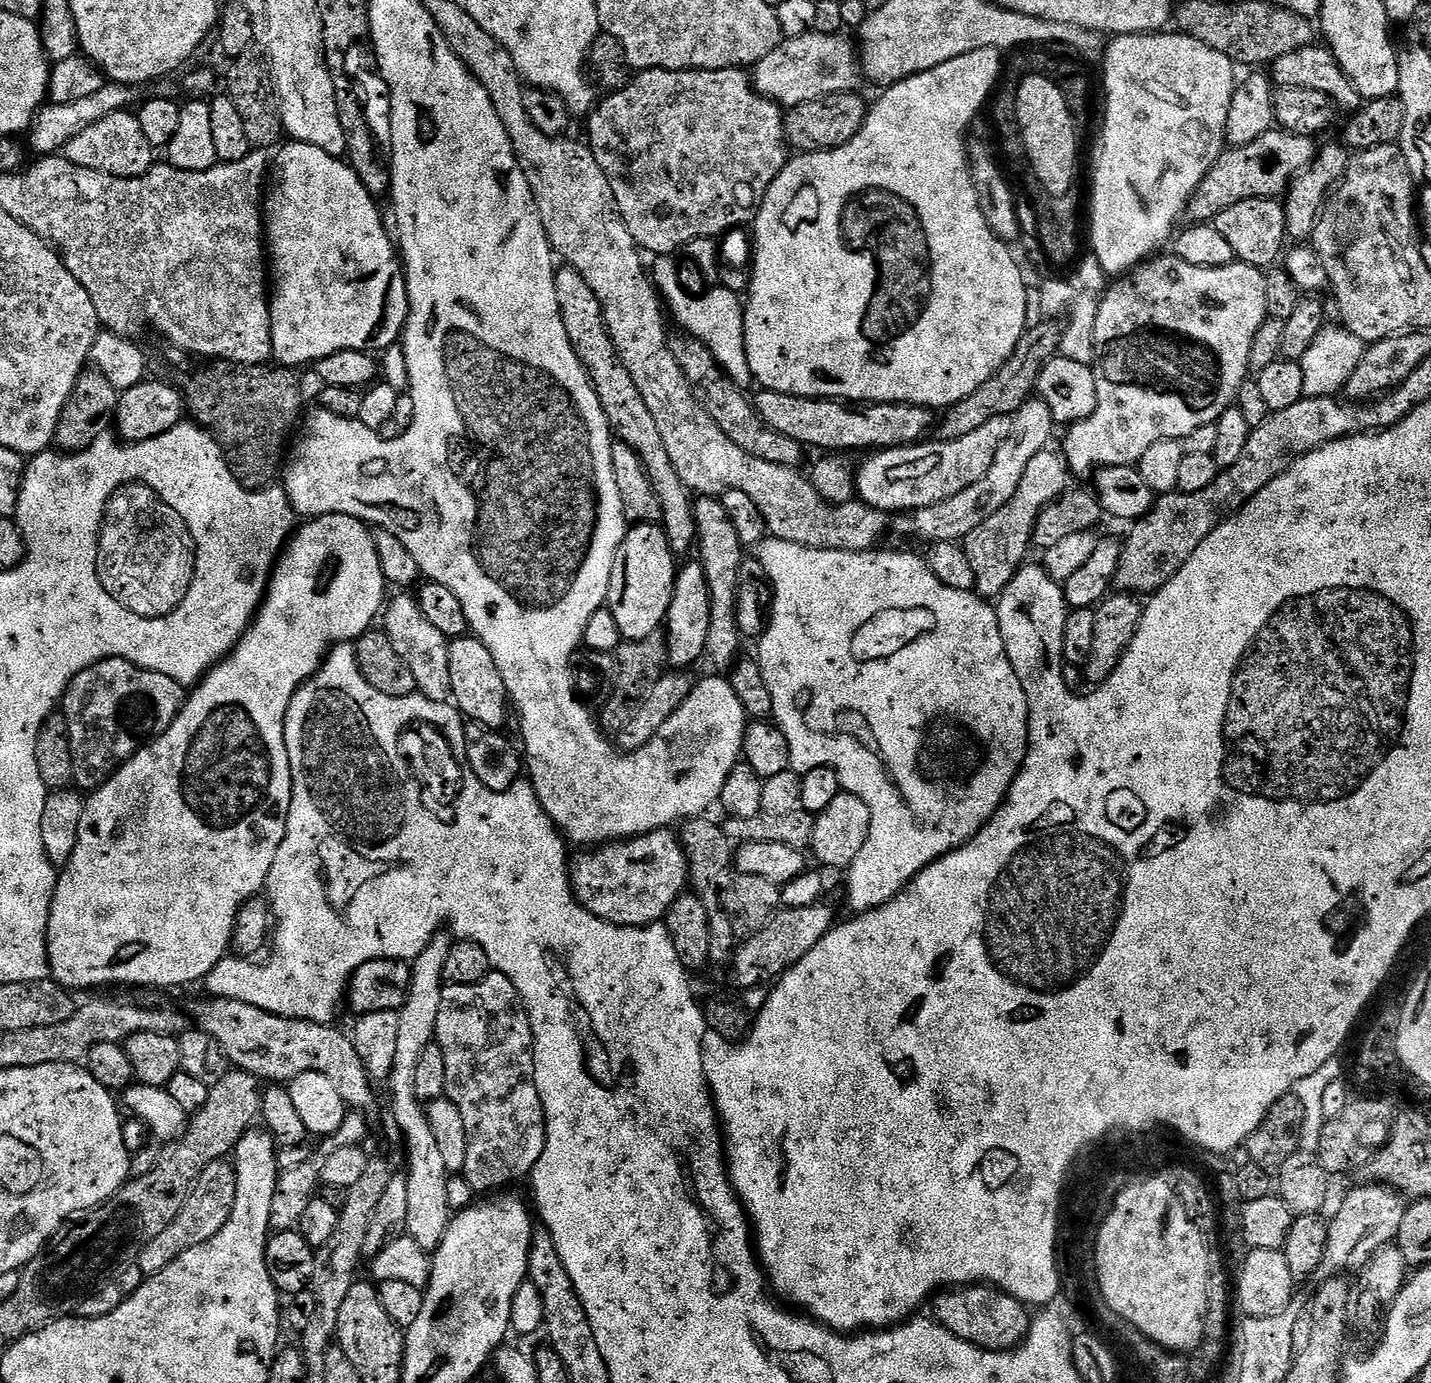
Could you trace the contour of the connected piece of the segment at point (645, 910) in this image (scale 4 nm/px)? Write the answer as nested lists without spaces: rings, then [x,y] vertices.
[[[672,830],[647,832],[632,836],[629,840],[613,840],[593,847],[585,856],[575,857],[574,875],[571,877],[576,901],[590,910],[598,918],[611,924],[623,924],[625,928],[642,928],[645,924],[663,921],[670,906],[677,898],[685,895],[688,883],[688,859],[684,857],[684,847],[680,845],[679,835]]]

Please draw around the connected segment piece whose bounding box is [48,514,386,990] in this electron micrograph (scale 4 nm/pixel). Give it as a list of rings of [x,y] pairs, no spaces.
[[[330,514],[329,516],[318,516],[309,519],[307,522],[301,523],[295,529],[294,535],[289,539],[281,557],[276,561],[272,569],[272,578],[268,581],[267,593],[244,637],[236,641],[231,652],[210,671],[204,675],[204,679],[199,684],[195,685],[187,693],[184,705],[179,714],[174,718],[174,722],[170,722],[170,730],[166,730],[166,734],[159,736],[157,740],[150,740],[147,744],[141,746],[132,755],[125,764],[121,764],[111,776],[108,777],[107,782],[100,788],[95,789],[85,799],[84,809],[82,810],[82,822],[78,822],[78,846],[74,846],[74,854],[70,854],[70,862],[57,875],[56,893],[53,895],[53,902],[50,906],[50,922],[48,924],[48,971],[51,979],[56,983],[69,990],[77,990],[76,988],[96,988],[99,984],[141,984],[144,988],[180,988],[183,984],[192,984],[203,981],[204,977],[210,974],[210,970],[214,970],[220,966],[221,960],[229,955],[230,945],[232,942],[232,932],[236,929],[236,916],[240,913],[240,908],[243,904],[250,900],[255,900],[265,891],[268,883],[268,875],[270,874],[270,866],[274,866],[274,854],[278,854],[278,846],[282,846],[282,838],[286,838],[286,822],[290,818],[290,798],[292,797],[292,771],[290,770],[290,754],[286,754],[286,738],[284,737],[284,723],[286,722],[286,710],[290,706],[290,702],[294,698],[296,691],[302,687],[310,677],[315,676],[320,665],[324,663],[329,652],[338,644],[346,644],[355,642],[373,627],[372,624],[377,623],[378,617],[381,615],[382,609],[385,607],[386,599],[384,600],[384,588],[386,589],[386,581],[382,574],[382,562],[378,558],[378,550],[374,546],[374,538],[372,537],[373,529],[365,524],[356,516],[347,516],[346,514]]]

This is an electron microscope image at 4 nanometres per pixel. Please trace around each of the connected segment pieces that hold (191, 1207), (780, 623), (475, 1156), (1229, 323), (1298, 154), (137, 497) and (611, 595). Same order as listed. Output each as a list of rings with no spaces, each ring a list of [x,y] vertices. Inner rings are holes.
[[[227,1159],[210,1162],[210,1166],[206,1166],[206,1170],[202,1170],[198,1182],[186,1198],[186,1206],[182,1206],[178,1218],[174,1218],[174,1222],[170,1222],[170,1226],[166,1226],[166,1230],[162,1230],[162,1234],[158,1234],[158,1238],[154,1238],[140,1251],[138,1263],[142,1274],[146,1278],[158,1274],[162,1270],[166,1270],[166,1266],[170,1266],[170,1262],[174,1262],[174,1258],[186,1254],[186,1250],[194,1250],[194,1246],[202,1246],[202,1242],[210,1242],[210,1238],[214,1238],[214,1234],[218,1234],[218,1230],[222,1230],[222,1226],[226,1226],[236,1205],[237,1194],[238,1182],[235,1167]]]
[[[775,538],[765,539],[759,545],[758,559],[762,566],[766,566],[766,574],[772,583],[772,615],[768,618],[768,629],[758,641],[760,653],[758,659],[762,666],[762,678],[766,678],[766,686],[770,690],[770,698],[774,698],[774,710],[772,711],[776,727],[786,734],[786,742],[790,746],[790,768],[793,772],[801,774],[814,770],[815,768],[832,768],[838,774],[840,787],[843,791],[854,794],[866,802],[866,806],[872,815],[870,834],[866,838],[866,846],[862,846],[860,856],[854,858],[851,868],[847,869],[848,876],[848,904],[853,908],[853,913],[870,912],[874,908],[880,908],[886,902],[890,902],[902,889],[906,887],[920,871],[930,866],[938,858],[942,858],[948,852],[961,848],[966,842],[973,840],[983,828],[990,822],[990,818],[999,810],[1004,801],[1008,799],[1008,791],[1014,782],[1014,778],[1020,773],[1022,762],[1028,753],[1028,703],[1026,702],[1026,690],[1022,690],[1022,682],[1018,674],[1014,674],[1014,666],[1010,666],[1010,658],[1006,658],[1006,646],[1002,642],[1002,630],[998,626],[996,609],[987,599],[977,595],[975,591],[963,592],[946,586],[930,570],[927,559],[923,555],[915,556],[912,552],[880,552],[881,550],[869,550],[867,552],[835,552],[825,548],[807,548],[794,542],[786,542]]]
[[[498,971],[489,972],[482,982],[477,984],[448,984],[442,990],[442,1006],[438,1009],[438,1026],[436,1027],[435,1044],[442,1050],[442,1058],[446,1058],[446,1090],[444,1096],[462,1113],[462,1122],[466,1122],[466,1166],[464,1167],[463,1176],[466,1182],[470,1182],[473,1193],[488,1192],[484,1194],[496,1194],[507,1184],[512,1184],[515,1180],[527,1181],[532,1175],[534,1166],[538,1158],[542,1158],[542,1150],[548,1141],[546,1134],[546,1114],[542,1110],[542,1098],[538,1098],[538,1086],[534,1082],[534,1034],[530,1026],[528,1010],[524,1006],[524,1000],[514,990],[514,982],[506,978]]]
[[[1174,254],[1157,255],[1147,262],[1135,267],[1131,272],[1121,275],[1115,281],[1116,284],[1108,293],[1104,300],[1098,303],[1098,318],[1094,322],[1094,350],[1096,358],[1092,373],[1098,386],[1098,406],[1090,418],[1082,422],[1071,425],[1067,429],[1068,437],[1064,440],[1064,450],[1062,456],[1070,469],[1071,475],[1091,477],[1093,473],[1101,468],[1110,466],[1126,466],[1127,464],[1139,465],[1142,454],[1154,446],[1154,442],[1163,440],[1184,440],[1195,434],[1199,428],[1215,425],[1218,417],[1228,408],[1233,407],[1234,401],[1239,397],[1240,387],[1244,381],[1249,379],[1250,369],[1250,342],[1254,342],[1254,334],[1258,326],[1268,316],[1266,310],[1266,275],[1261,269],[1233,262],[1226,266],[1217,268],[1203,268],[1202,266],[1190,266],[1190,262],[1182,262]]]
[[[1273,130],[1262,134],[1262,138],[1250,142],[1246,146],[1225,147],[1225,152],[1212,164],[1212,169],[1201,178],[1192,192],[1192,197],[1186,200],[1186,220],[1188,224],[1210,224],[1216,221],[1222,210],[1230,210],[1230,206],[1238,206],[1238,202],[1246,202],[1250,198],[1280,198],[1287,193],[1289,185],[1296,179],[1298,173],[1311,166],[1318,151],[1317,141],[1310,136],[1299,136]]]
[[[130,482],[121,485],[108,500],[100,527],[96,569],[103,589],[119,605],[138,617],[156,619],[170,615],[185,600],[196,569],[196,544],[185,520],[173,507],[166,506],[160,496],[144,484]]]
[[[660,524],[629,527],[616,555],[606,601],[606,607],[614,614],[614,622],[618,622],[618,630],[625,641],[650,638],[650,634],[661,631],[668,619],[677,571],[677,557]]]

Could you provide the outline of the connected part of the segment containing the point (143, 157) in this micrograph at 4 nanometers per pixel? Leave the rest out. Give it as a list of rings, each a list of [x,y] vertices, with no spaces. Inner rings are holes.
[[[125,110],[110,114],[110,118],[102,118],[102,122],[94,122],[94,126],[86,126],[78,138],[70,138],[68,145],[62,150],[64,159],[74,166],[82,166],[86,170],[101,172],[107,176],[118,178],[138,178],[145,176],[154,163],[154,149],[146,142],[146,134],[142,126],[138,126],[138,118],[131,111]]]

